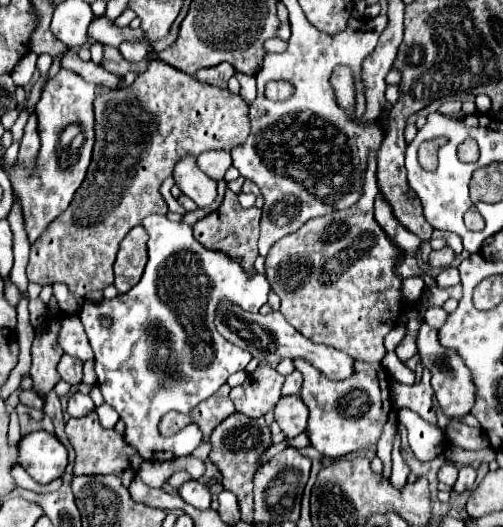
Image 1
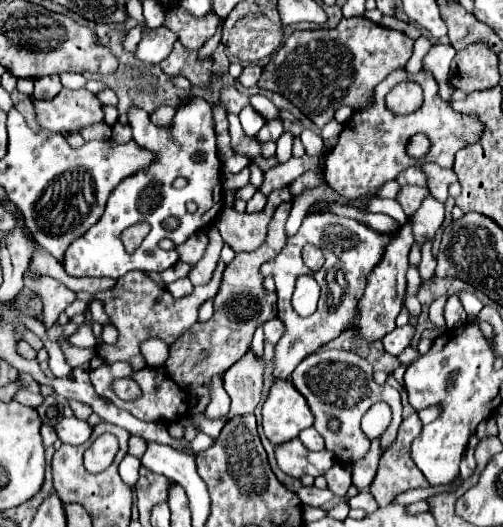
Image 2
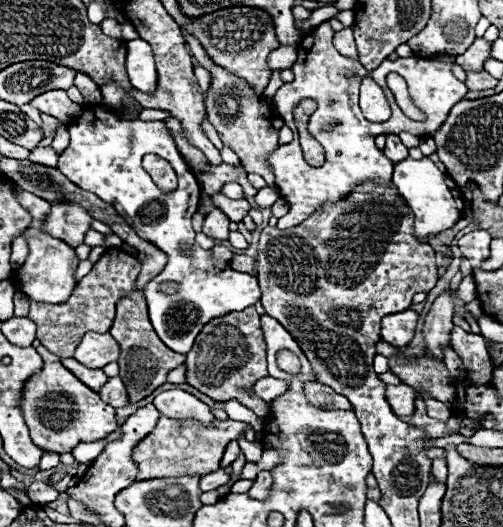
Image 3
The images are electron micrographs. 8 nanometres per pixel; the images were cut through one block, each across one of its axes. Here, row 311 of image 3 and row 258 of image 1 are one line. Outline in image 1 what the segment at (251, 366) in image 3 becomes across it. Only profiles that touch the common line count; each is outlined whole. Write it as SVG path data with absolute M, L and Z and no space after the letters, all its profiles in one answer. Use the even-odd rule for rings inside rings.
M226 190L222 206L216 212L198 220L192 228L194 228L194 236L200 244L204 244L206 248L212 248L212 250L224 250L226 254L230 254L234 258L242 258L242 266L246 266L248 272L254 272L254 260L259 255L256 240L259 238L261 216L261 209L244 210L238 204L238 194L234 194L232 190Z

